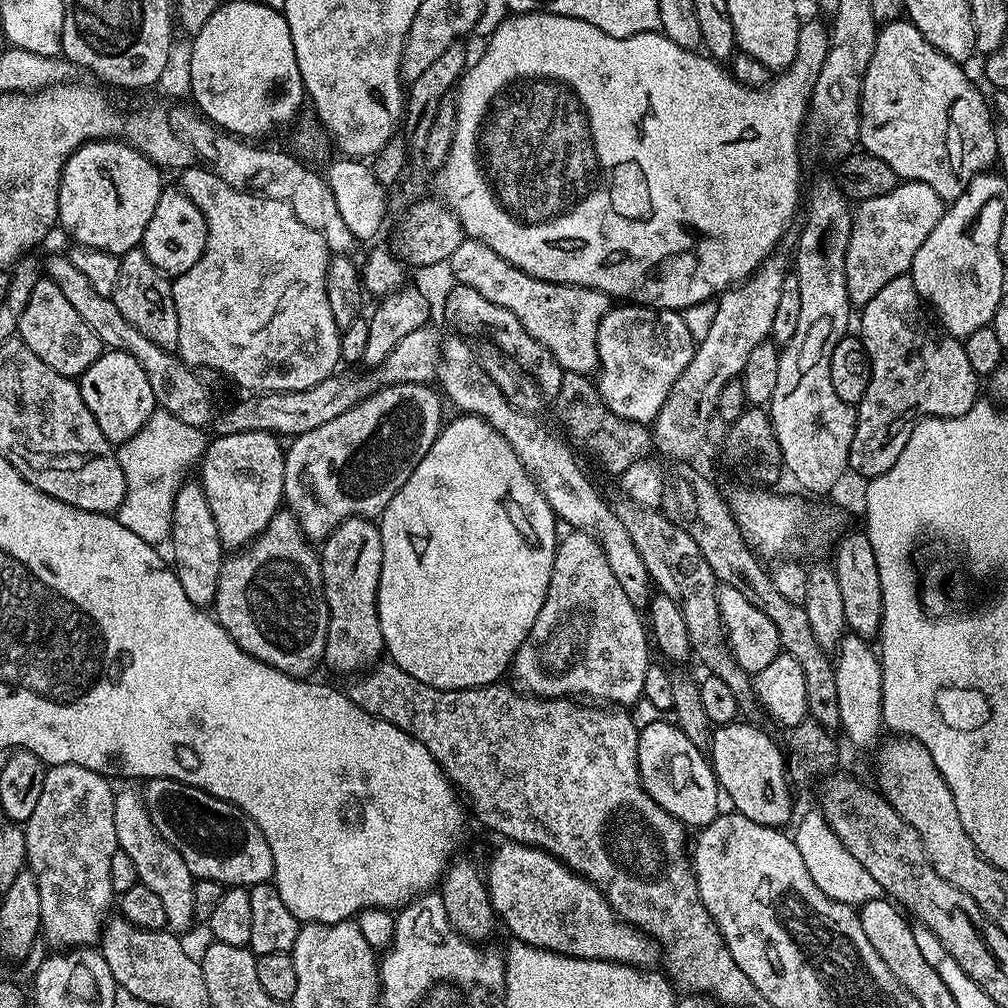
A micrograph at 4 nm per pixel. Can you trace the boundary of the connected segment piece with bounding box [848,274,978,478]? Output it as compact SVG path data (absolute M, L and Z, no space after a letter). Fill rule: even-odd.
M908 274L894 278L894 282L886 282L886 286L882 286L882 290L878 290L878 294L874 294L874 298L859 309L858 335L868 355L872 377L866 386L866 394L856 408L856 429L854 442L850 442L848 466L863 478L881 476L890 470L890 466L894 466L894 462L898 462L898 454L902 454L902 446L908 441L906 429L910 422L929 416L961 416L970 410L970 406L974 406L978 398L978 377L970 366L970 358L966 358L963 343L949 336L931 320L932 325L924 317L924 310L925 305Z

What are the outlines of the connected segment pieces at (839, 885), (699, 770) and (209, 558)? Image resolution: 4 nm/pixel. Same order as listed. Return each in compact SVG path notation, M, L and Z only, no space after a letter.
M812 810L798 820L795 821L797 824L796 832L794 831L798 854L802 854L802 862L806 862L806 870L810 870L810 878L814 878L814 886L818 886L822 894L853 906L881 899L878 882L874 882L866 866L862 866L862 862L858 862L858 858L854 858L854 854L850 854L846 846L842 846L838 834L834 834L834 830L819 810Z
M656 718L639 729L638 774L644 792L692 830L699 830L709 824L721 811L722 789L712 773L709 757L675 723L668 718Z
M184 482L177 490L173 502L173 520L170 545L171 563L186 598L201 610L208 610L216 603L218 578L226 559L224 543L218 538L218 526L214 526L214 514L210 514L210 502L206 502L204 488L198 482Z

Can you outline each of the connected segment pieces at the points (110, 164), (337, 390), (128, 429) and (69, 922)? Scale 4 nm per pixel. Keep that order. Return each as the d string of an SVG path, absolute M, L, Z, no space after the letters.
M119 138L88 141L74 150L74 154L70 154L62 170L58 194L59 227L64 227L81 248L102 250L118 257L126 255L130 249L141 247L146 226L150 226L150 218L154 214L154 206L158 206L162 187L160 176L161 169L157 168L154 161Z
M425 326L406 334L398 346L381 364L375 365L365 376L328 376L318 386L310 386L310 390L294 390L293 392L261 392L245 395L245 400L229 406L225 412L216 416L216 432L222 436L242 434L243 432L271 432L277 437L295 438L306 434L306 430L314 430L318 426L338 418L338 414L346 414L356 404L360 404L367 396L377 392L385 384L428 384L438 376L438 361L442 347L442 336Z
M105 351L78 377L78 383L90 414L94 414L94 422L98 422L98 430L113 446L122 445L138 434L158 408L146 370L125 352Z
M55 764L51 765L46 771L43 778L43 786L41 797L34 806L34 811L30 814L30 818L24 822L24 833L26 834L26 850L27 850L27 867L29 871L35 874L38 881L38 898L42 904L42 918L40 919L40 927L42 929L43 939L48 939L53 949L67 950L73 946L92 946L99 941L101 932L104 929L105 921L110 916L108 907L113 907L114 893L110 886L110 865L114 854L119 851L117 842L117 830L114 827L114 806L115 789L110 786L111 781L96 771L88 770L86 767L74 766L73 764Z

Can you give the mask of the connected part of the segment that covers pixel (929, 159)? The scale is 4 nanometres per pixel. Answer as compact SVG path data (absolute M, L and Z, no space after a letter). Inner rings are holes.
M901 18L887 21L877 31L874 52L870 54L870 64L866 66L866 74L860 82L860 135L858 140L859 143L864 143L863 151L873 155L874 158L880 158L882 162L886 162L886 165L894 170L894 174L901 181L917 180L922 182L926 186L930 186L930 190L934 190L934 194L938 194L946 202L954 201L976 175L987 173L997 163L996 127L993 115L990 113L989 101L988 104L984 101L983 94L972 85L971 78L960 68L963 67L957 61L946 58L937 48L930 46L930 42L926 42L926 38L922 38L922 34L913 26L911 20Z

